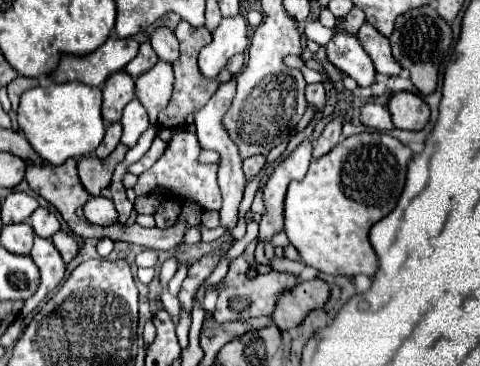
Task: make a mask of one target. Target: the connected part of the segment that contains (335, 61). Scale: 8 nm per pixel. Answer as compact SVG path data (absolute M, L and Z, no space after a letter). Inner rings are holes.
M338 33L338 37L334 37L334 41L326 45L326 51L330 63L356 79L360 87L370 87L374 83L376 69L356 37L346 37L346 33ZM336 45L342 49L336 49Z

